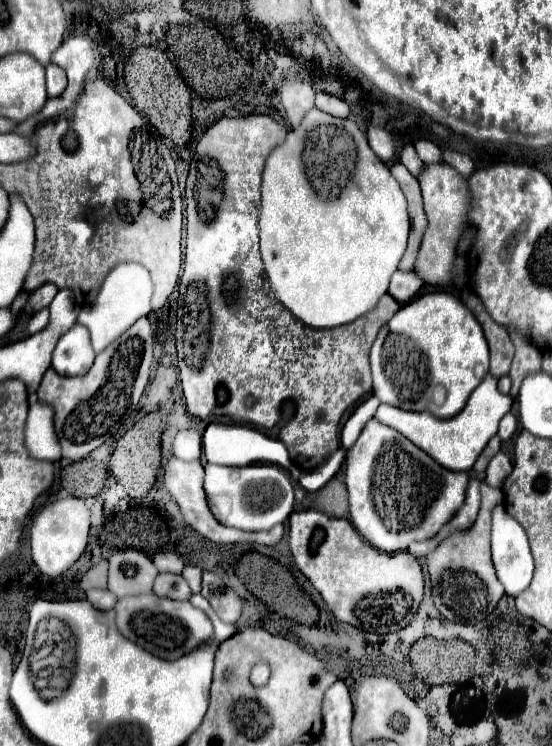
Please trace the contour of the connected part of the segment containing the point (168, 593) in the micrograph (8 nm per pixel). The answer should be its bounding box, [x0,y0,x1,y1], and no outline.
[154,574,192,600]

